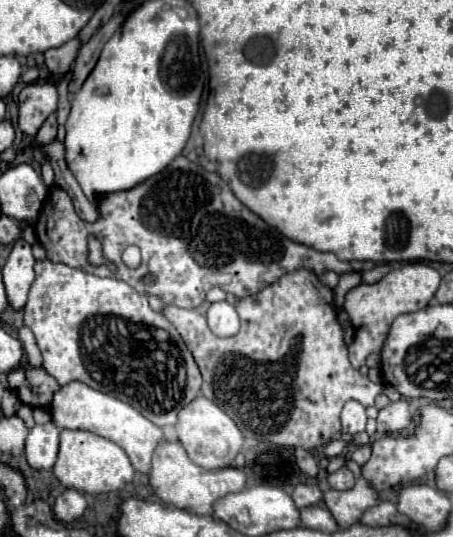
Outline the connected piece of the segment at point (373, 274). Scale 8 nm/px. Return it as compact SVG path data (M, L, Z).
M381 264L381 266L373 266L373 268L369 268L369 270L363 270L363 272L361 272L361 276L363 276L361 282L373 284L373 282L381 280L389 270L391 270L391 264Z

